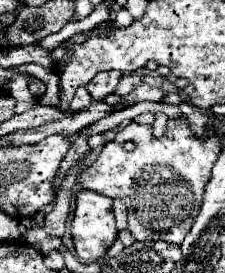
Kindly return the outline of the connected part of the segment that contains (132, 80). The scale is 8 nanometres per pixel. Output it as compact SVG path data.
M130 74L130 76L122 76L122 80L118 82L118 86L116 86L116 96L126 96L126 94L130 94L138 84L140 84L140 80L142 80L142 76L140 74Z

